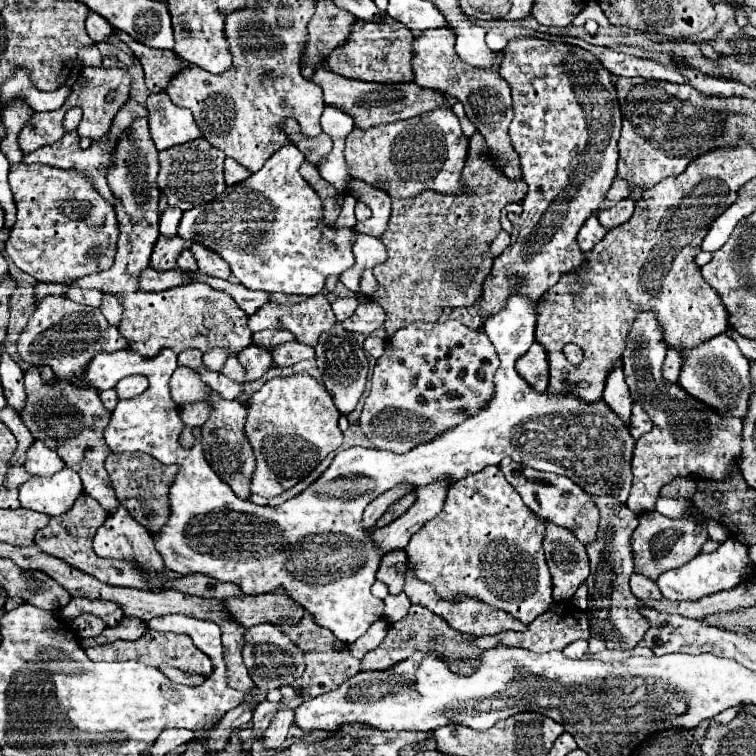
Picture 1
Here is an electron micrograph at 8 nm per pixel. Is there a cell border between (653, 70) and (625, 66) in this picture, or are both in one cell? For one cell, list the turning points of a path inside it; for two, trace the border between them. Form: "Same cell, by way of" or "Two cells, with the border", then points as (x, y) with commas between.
Same cell, by way of (628, 63)

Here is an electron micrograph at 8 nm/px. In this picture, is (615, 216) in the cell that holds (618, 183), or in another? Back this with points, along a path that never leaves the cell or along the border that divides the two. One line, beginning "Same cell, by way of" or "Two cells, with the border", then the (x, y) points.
Two cells, with the border (598, 211), (610, 209), (611, 207), (614, 207), (616, 204), (618, 204), (619, 201), (622, 200), (633, 200), (634, 202), (636, 202)

